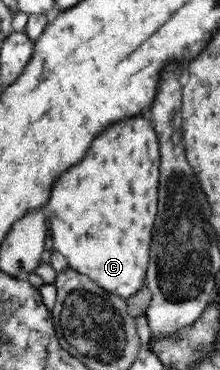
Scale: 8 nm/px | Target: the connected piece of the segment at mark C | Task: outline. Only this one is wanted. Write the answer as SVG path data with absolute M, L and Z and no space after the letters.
M131 118L131 122L119 122L111 126L107 134L101 134L91 146L91 154L83 158L75 170L59 177L48 208L51 238L56 251L67 260L68 266L93 279L101 288L124 299L137 294L146 284L150 260L151 226L157 212L157 184L159 180L160 152L156 134L148 120Z

